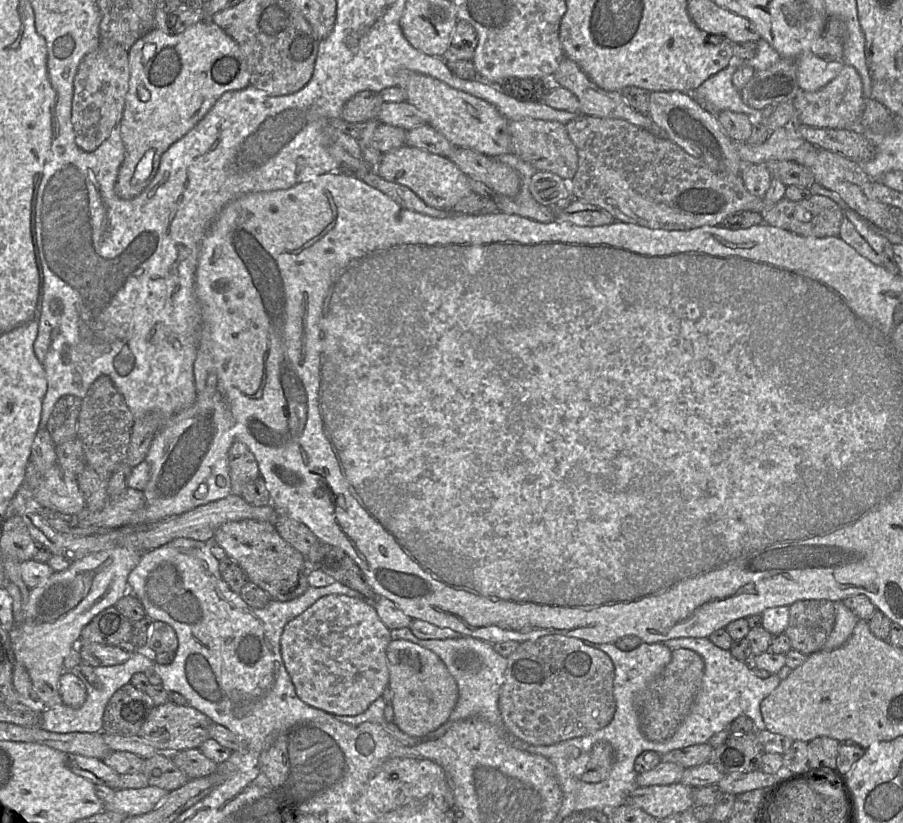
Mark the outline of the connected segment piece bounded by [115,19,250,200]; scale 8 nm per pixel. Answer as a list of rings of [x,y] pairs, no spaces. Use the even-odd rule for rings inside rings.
[[[212,19],[198,22],[178,35],[153,29],[129,49],[130,80],[122,118],[118,124],[125,146],[125,158],[115,183],[118,197],[130,200],[138,196],[153,180],[164,152],[188,133],[207,114],[217,99],[228,91],[250,85],[246,60],[237,42]]]

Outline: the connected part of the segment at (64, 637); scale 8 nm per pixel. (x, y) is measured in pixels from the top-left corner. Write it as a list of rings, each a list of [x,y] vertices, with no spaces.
[[[117,547],[91,553],[74,561],[62,572],[30,589],[22,620],[9,631],[15,662],[27,671],[32,686],[46,708],[63,704],[59,679],[64,658],[80,642],[82,629],[100,612],[113,607],[128,592],[127,578],[142,554]]]

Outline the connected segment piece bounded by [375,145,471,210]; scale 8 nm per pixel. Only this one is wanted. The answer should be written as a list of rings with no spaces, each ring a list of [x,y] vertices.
[[[407,145],[384,153],[375,172],[386,181],[408,187],[425,204],[440,210],[453,210],[463,197],[471,193],[468,176],[449,158]]]

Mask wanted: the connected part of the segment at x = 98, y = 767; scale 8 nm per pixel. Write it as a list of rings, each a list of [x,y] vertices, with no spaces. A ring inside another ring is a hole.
[[[72,755],[69,765],[74,773],[96,786],[119,789],[120,774],[107,766],[102,760],[93,757]]]

